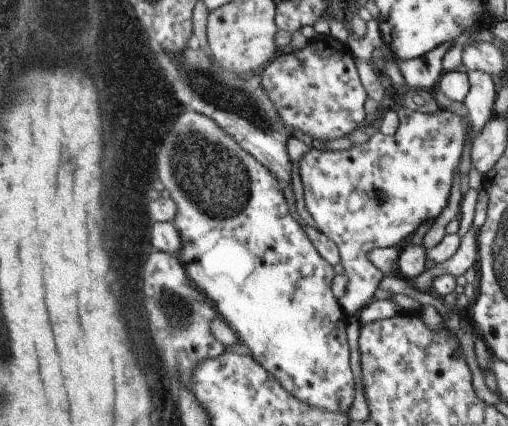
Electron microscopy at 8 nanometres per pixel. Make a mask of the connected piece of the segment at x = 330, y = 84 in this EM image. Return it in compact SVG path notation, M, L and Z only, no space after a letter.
M321 35L308 41L301 50L281 54L261 76L263 89L269 94L291 137L307 133L323 142L339 139L359 127L365 117L365 91L359 83L355 63L347 45L333 36Z

